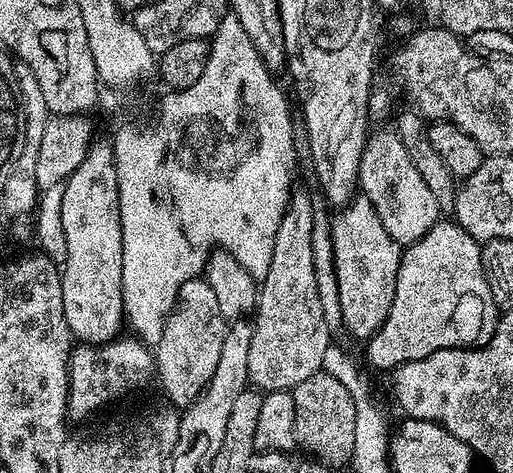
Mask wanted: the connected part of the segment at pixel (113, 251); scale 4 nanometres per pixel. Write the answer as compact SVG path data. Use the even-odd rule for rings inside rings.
M92 142L91 152L87 154L85 161L81 161L81 165L77 165L77 169L73 169L73 173L68 177L67 182L64 183L64 197L61 200L61 225L63 226L65 241L68 245L67 259L61 264L61 274L63 277L61 297L63 298L63 308L65 309L65 321L69 325L72 336L83 345L109 343L112 339L120 338L122 331L119 330L125 327L122 299L122 219L119 212L117 169L115 168L114 153L110 142Z

